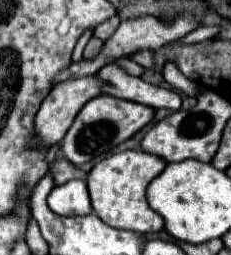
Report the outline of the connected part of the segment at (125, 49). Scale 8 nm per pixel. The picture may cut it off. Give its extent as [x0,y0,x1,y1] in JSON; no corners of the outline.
[55,16,197,84]

